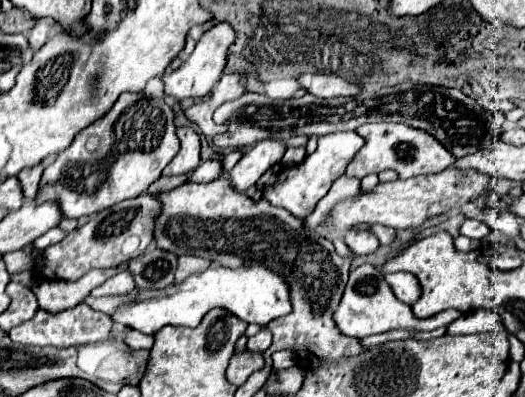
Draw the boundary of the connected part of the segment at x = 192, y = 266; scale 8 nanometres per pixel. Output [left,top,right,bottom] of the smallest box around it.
[175,256,211,284]

